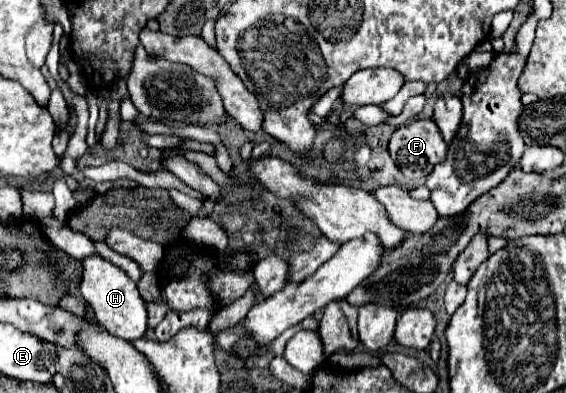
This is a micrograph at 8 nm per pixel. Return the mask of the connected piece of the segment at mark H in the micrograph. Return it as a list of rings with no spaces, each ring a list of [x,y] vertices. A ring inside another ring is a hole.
[[[101,256],[83,258],[83,276],[81,276],[81,296],[91,304],[95,320],[103,330],[113,336],[119,336],[127,342],[143,338],[147,332],[147,308],[145,300],[139,296],[137,284],[115,264]]]

